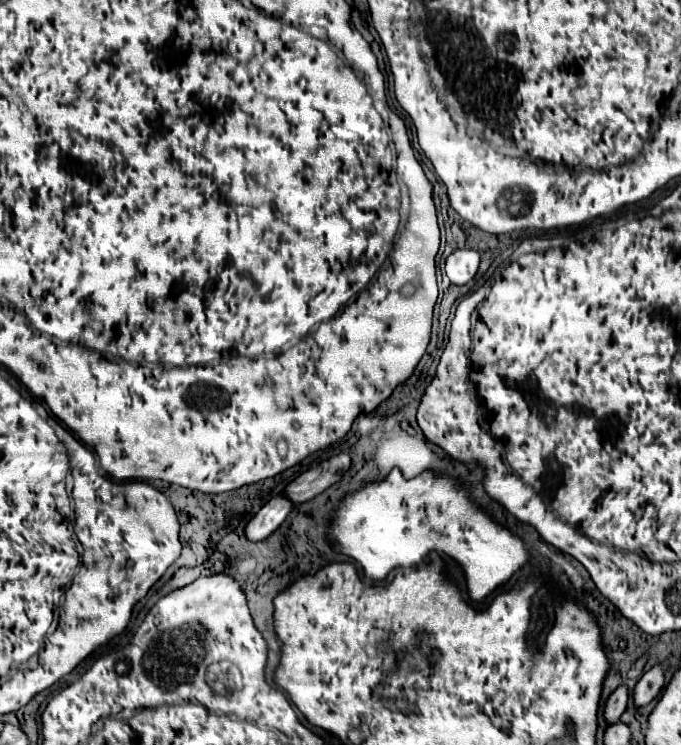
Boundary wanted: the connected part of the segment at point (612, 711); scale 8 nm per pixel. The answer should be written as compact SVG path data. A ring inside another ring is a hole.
M627 685L617 687L617 689L609 695L607 705L605 705L605 719L607 719L607 723L615 723L615 721L625 713L627 703L629 703L629 695L631 695L631 691L629 691Z

